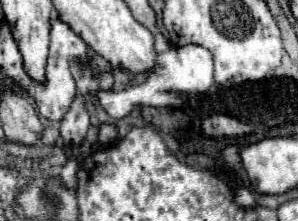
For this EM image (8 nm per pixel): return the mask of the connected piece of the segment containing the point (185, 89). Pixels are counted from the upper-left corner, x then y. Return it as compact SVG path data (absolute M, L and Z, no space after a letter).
M188 44L182 48L170 48L156 56L154 68L146 74L146 80L142 84L130 86L122 92L98 92L100 104L104 110L114 118L124 118L132 108L138 106L186 106L188 98L204 94L212 86L212 54L196 44Z

